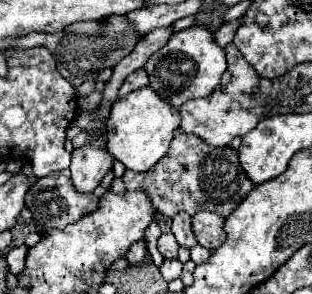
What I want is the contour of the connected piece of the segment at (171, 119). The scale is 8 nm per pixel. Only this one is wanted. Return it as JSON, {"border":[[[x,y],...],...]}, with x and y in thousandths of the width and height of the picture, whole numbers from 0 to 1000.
{"border":[[[481,296],[423,310],[404,330],[385,330],[353,378],[346,446],[340,446],[340,507],[372,548],[397,554],[423,582],[481,582],[538,514],[551,452],[577,418],[577,384],[519,344]]]}

